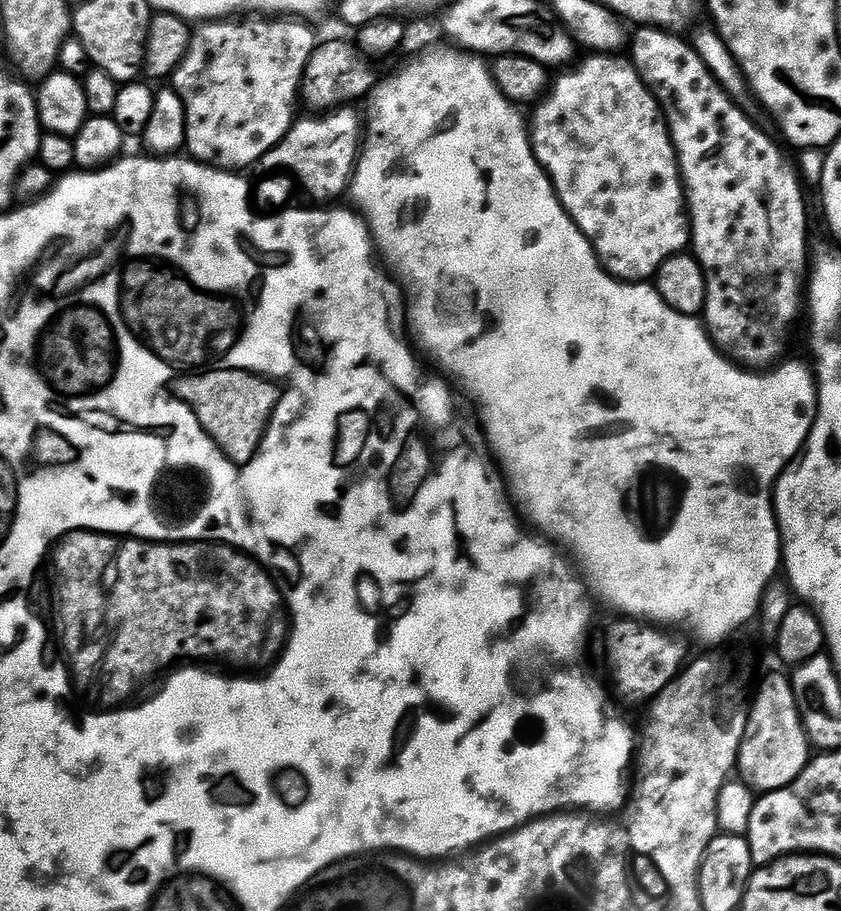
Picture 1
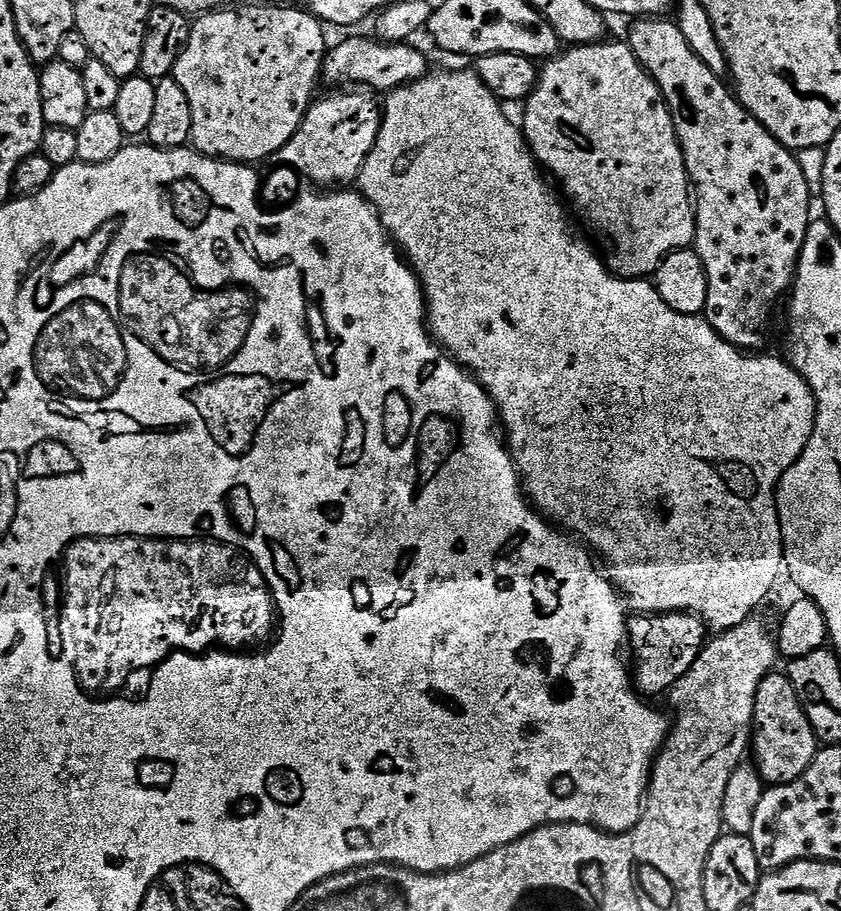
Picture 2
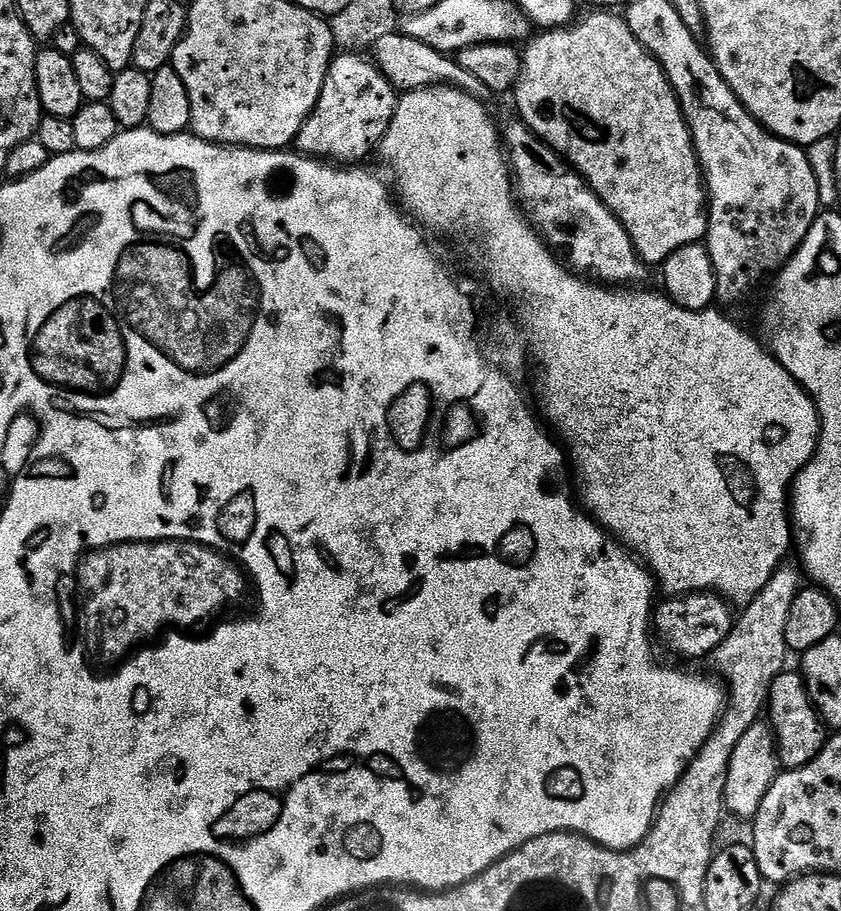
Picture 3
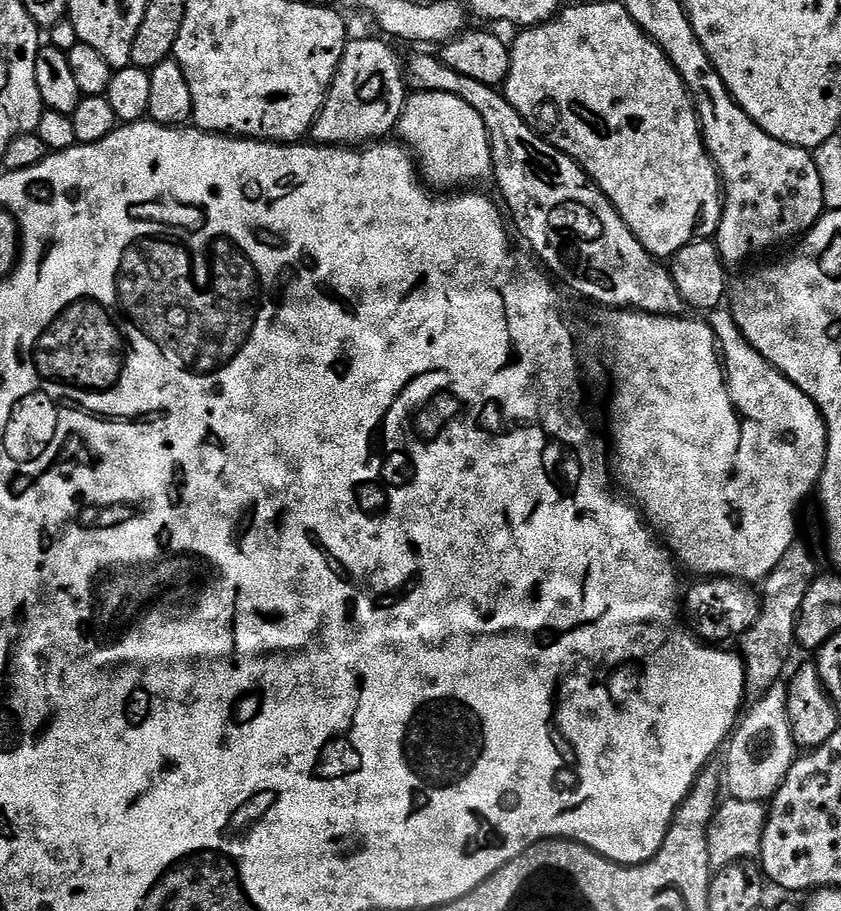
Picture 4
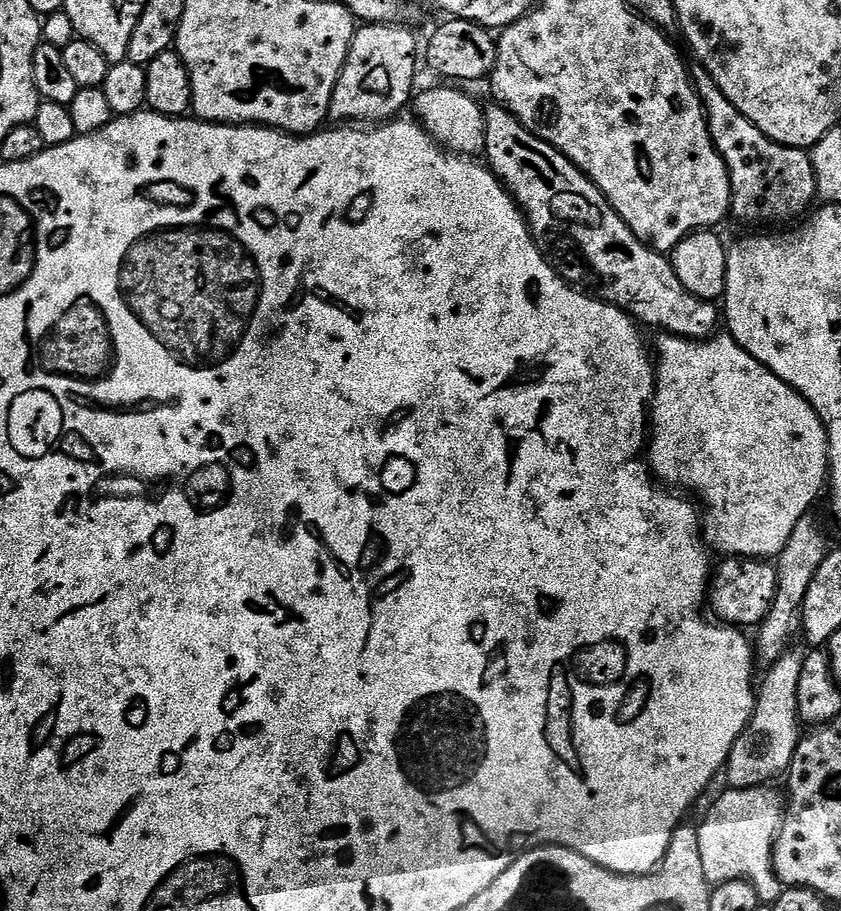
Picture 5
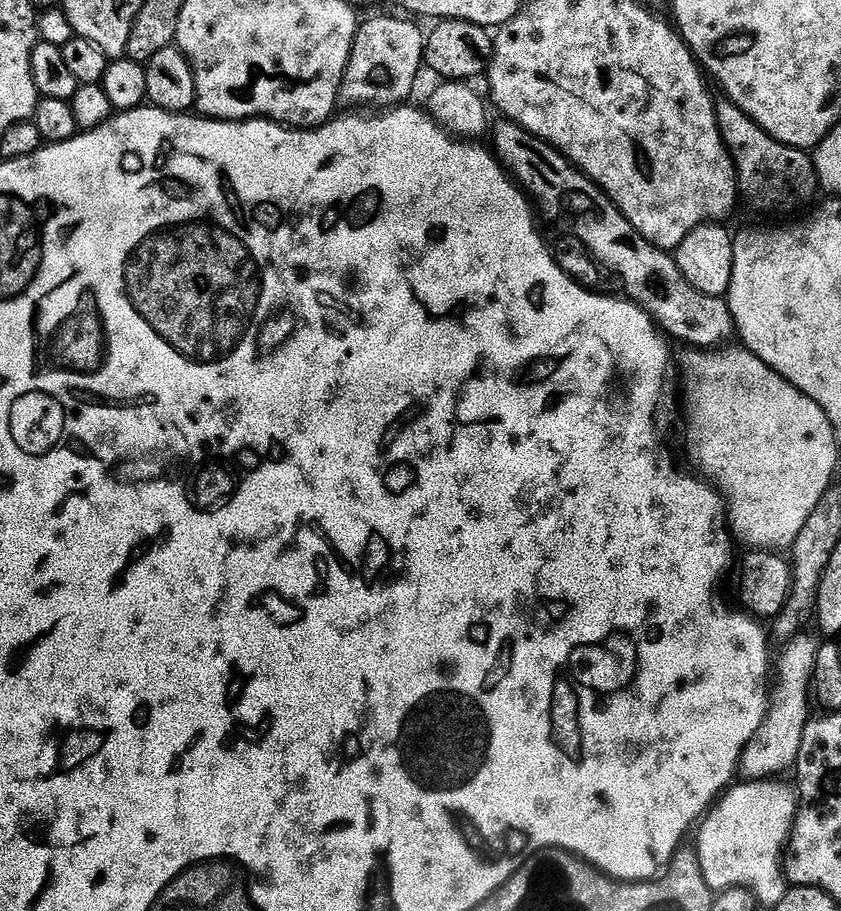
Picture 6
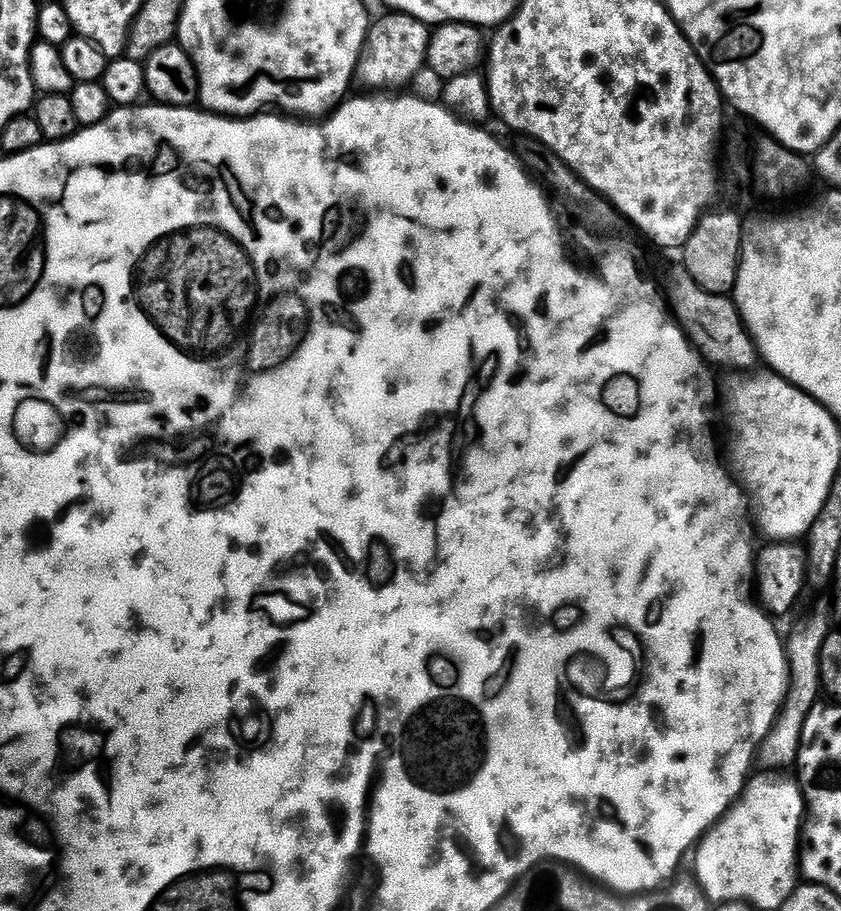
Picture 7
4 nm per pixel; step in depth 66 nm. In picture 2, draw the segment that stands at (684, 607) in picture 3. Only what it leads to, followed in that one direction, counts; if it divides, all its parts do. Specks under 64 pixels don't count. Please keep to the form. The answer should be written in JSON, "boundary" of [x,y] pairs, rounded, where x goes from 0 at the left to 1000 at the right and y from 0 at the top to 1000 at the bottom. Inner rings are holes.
{"boundary":[[[787,672],[784,674],[756,674],[747,682],[746,706],[751,706],[751,720],[756,723],[754,729],[754,751],[767,765],[776,766],[784,760],[793,761],[803,755],[804,750],[825,731],[832,716],[839,709],[839,686],[830,676],[820,672]]]}

